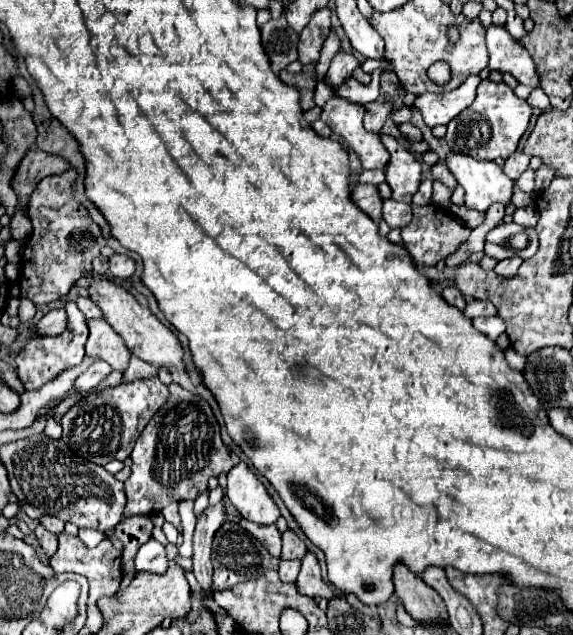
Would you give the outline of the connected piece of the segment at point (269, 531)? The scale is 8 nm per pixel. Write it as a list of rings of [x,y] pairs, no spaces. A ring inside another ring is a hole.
[[[240,519],[240,525],[254,535],[266,549],[270,555],[280,557],[280,549],[282,549],[282,541],[280,541],[280,531],[276,525],[258,525],[258,523],[250,523],[246,519]]]

